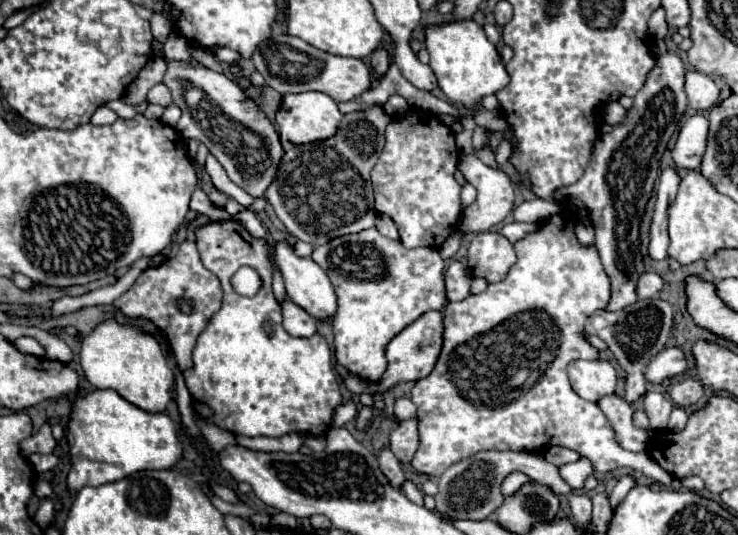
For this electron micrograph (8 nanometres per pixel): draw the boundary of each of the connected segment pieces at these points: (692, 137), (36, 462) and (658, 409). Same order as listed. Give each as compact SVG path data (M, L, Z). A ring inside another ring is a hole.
M693 115L681 127L677 143L673 147L673 161L677 169L699 169L707 141L707 119Z
M35 453L35 455L31 455L31 457L29 457L29 461L31 461L33 469L35 469L37 473L41 473L41 469L51 469L51 467L55 467L55 465L59 463L59 457L55 457L53 453L51 453L51 455Z
M649 391L643 397L643 405L645 405L645 413L649 415L649 421L651 421L649 433L653 433L657 429L659 431L667 429L667 421L669 421L669 413L673 409L673 401L667 399L665 395L657 393L657 391Z

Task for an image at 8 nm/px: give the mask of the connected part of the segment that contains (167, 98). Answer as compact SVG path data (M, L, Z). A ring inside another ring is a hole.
M157 83L155 87L149 89L149 93L147 93L147 101L149 101L149 103L157 103L157 105L167 107L167 105L171 105L171 91L167 89L167 85Z

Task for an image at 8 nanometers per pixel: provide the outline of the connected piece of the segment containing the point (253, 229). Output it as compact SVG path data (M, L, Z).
M239 211L235 215L235 221L239 221L255 239L263 239L265 243L271 243L267 229L261 225L261 221L257 219L257 215L253 211Z

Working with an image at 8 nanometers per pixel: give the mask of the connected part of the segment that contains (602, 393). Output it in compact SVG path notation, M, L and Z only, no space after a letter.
M571 361L569 381L573 391L585 401L597 403L599 399L617 391L617 373L609 361Z

